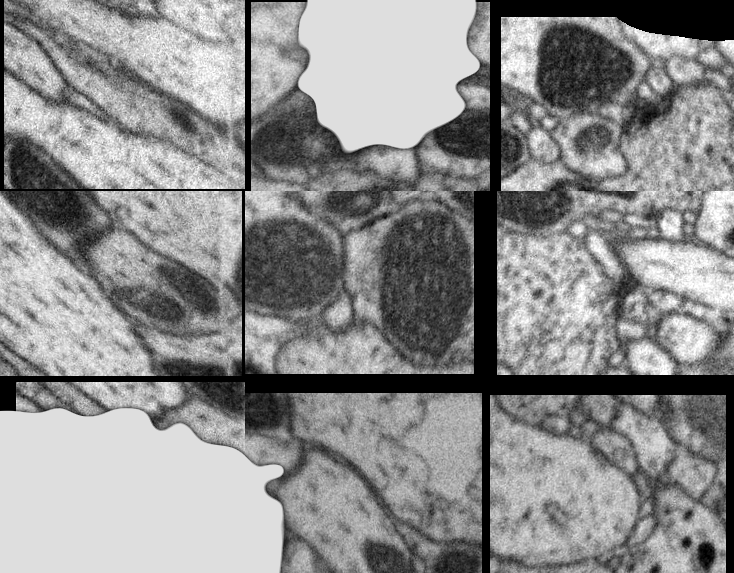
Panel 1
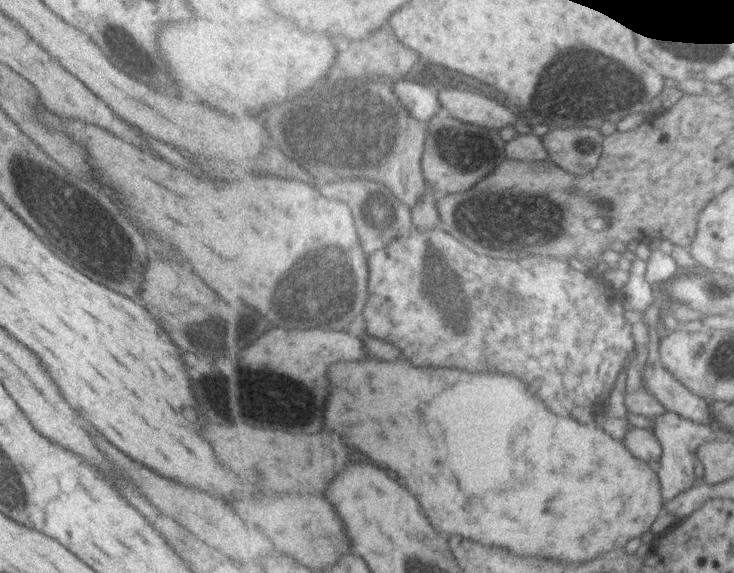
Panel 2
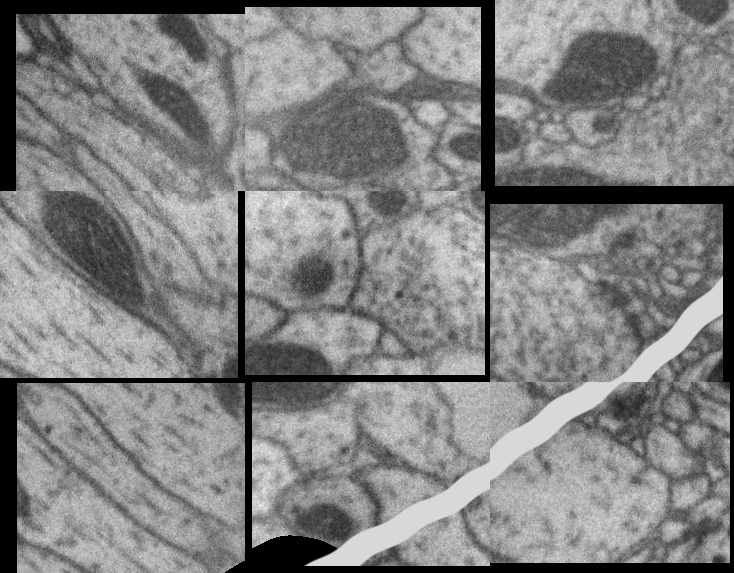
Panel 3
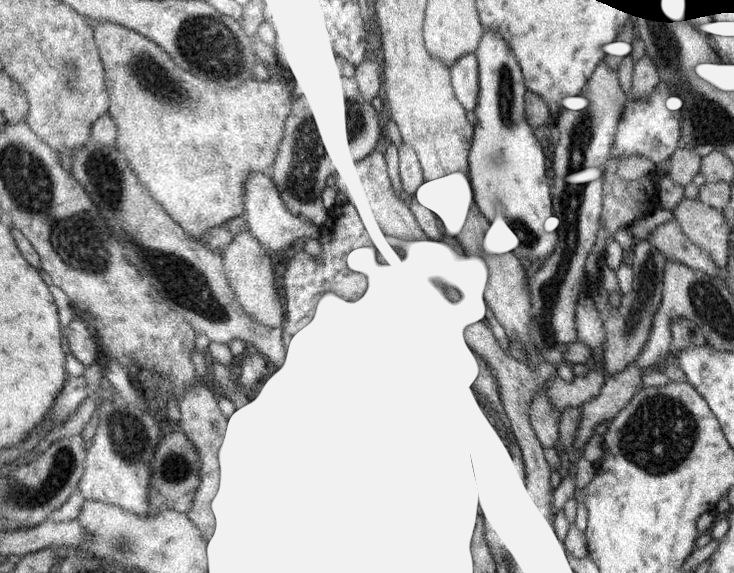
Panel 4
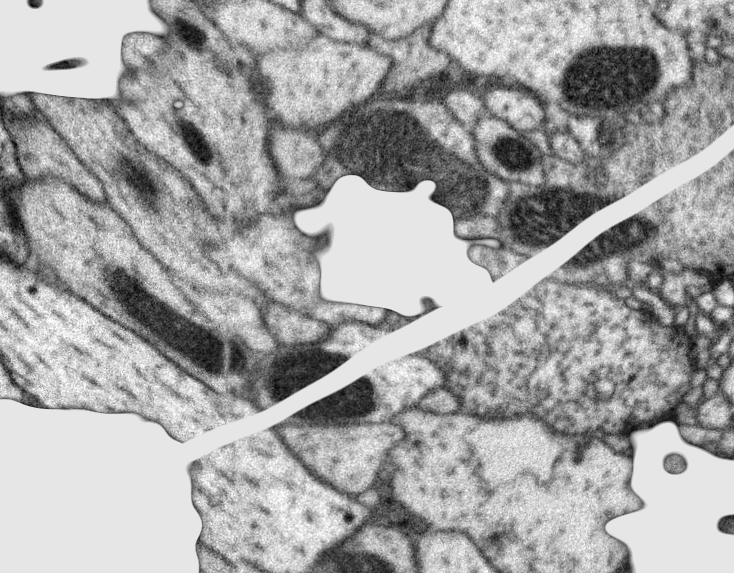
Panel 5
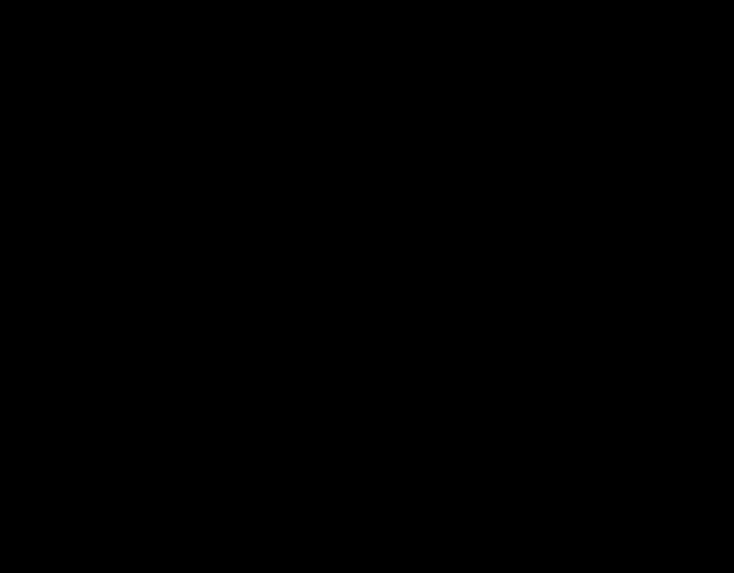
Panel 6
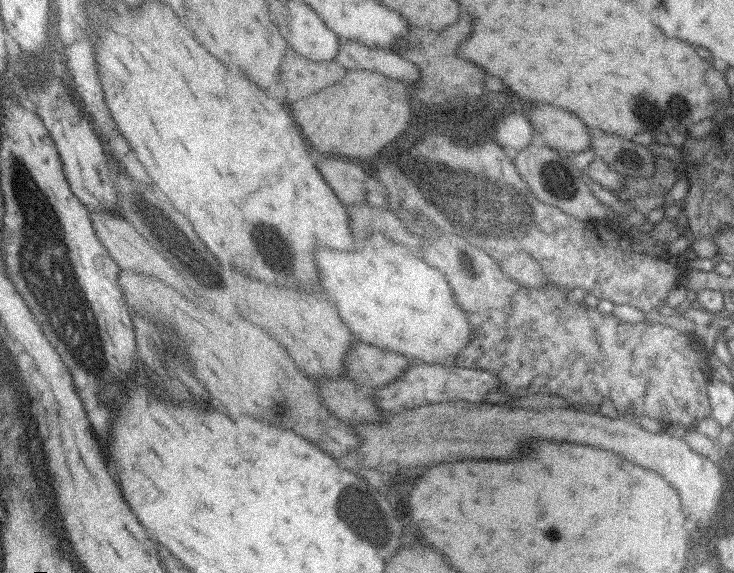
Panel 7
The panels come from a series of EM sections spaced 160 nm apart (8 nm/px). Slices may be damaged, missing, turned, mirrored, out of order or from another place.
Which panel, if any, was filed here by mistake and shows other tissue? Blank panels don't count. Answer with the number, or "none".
4

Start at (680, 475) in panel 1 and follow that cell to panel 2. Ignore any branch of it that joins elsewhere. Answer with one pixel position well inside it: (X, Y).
(721, 460)

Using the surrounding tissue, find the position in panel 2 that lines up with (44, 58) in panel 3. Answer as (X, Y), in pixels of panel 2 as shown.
(26, 26)

